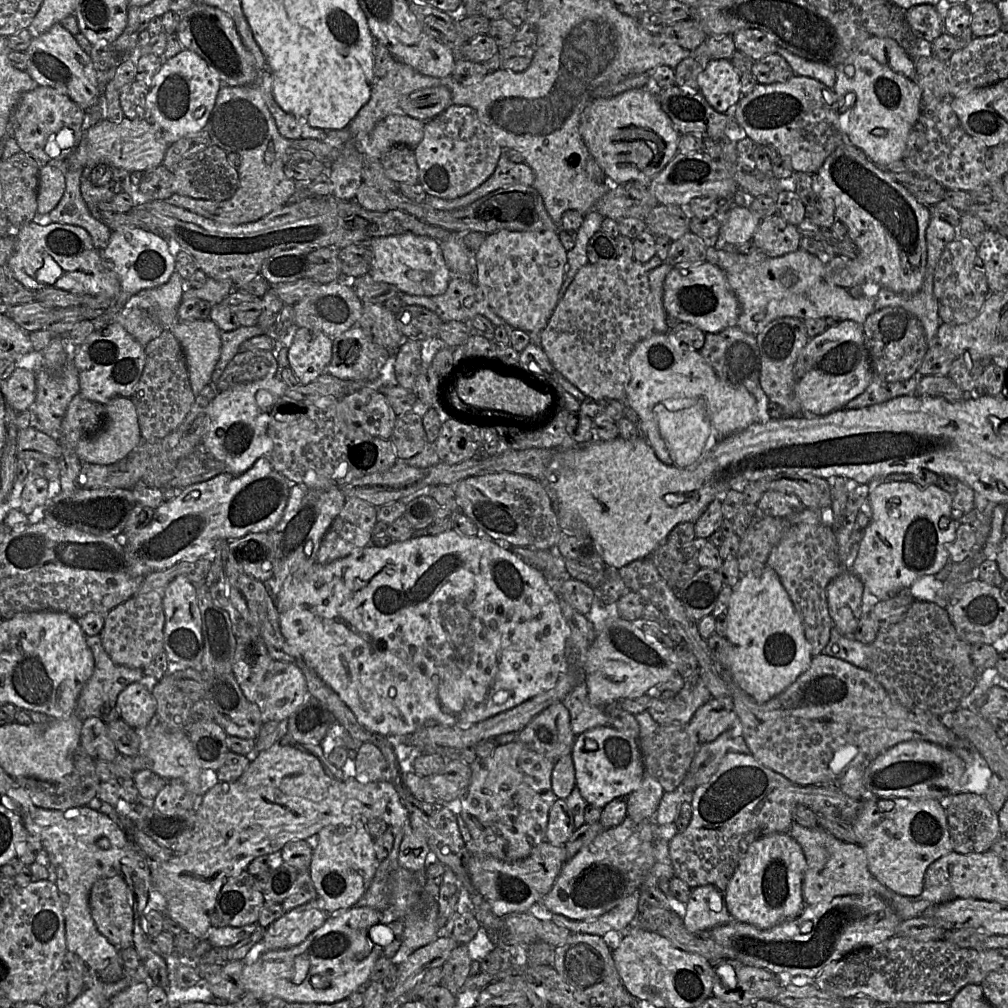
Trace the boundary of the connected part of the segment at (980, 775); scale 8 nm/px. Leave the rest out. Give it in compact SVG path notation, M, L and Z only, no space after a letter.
M955 749L965 763L961 779L961 793L975 793L985 796L994 774L987 761L977 750Z

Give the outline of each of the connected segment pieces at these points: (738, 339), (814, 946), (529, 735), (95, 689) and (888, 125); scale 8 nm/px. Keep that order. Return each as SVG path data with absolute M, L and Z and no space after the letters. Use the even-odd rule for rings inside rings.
M737 326L726 328L717 333L706 333L704 345L699 352L722 381L730 385L742 386L753 395L759 409L760 421L790 417L783 407L769 400L761 387L760 355L756 336L743 332Z
M849 895L805 906L794 918L788 919L769 929L759 929L753 925L732 920L708 932L716 943L725 948L725 955L742 964L763 968L777 975L794 978L804 976L813 980L823 969L843 958L852 951L882 943L896 935L900 918L883 899L870 895Z
M562 702L550 705L517 733L517 739L554 761L572 754L576 735L571 729L568 709Z
M99 635L86 636L86 643L93 653L94 671L82 689L74 710L74 714L82 721L90 717L101 717L106 706L116 703L120 692L130 684L139 682L144 676L141 668L115 664L106 653Z
M870 37L841 64L836 66L834 92L839 97L840 127L846 141L862 150L876 166L902 160L911 130L922 111L922 89L915 60L891 38Z

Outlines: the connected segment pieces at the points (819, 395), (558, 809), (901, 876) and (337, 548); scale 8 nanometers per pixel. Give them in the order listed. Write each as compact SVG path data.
M843 320L809 338L794 366L795 393L804 411L823 416L843 409L850 400L862 394L872 375L862 325Z
M558 798L549 811L546 841L564 847L574 831L572 812L565 800Z
M871 794L860 799L860 809L852 823L860 845L866 853L871 874L896 894L915 897L924 889L928 867L942 856L953 851L949 824L943 801L936 799L884 798Z
M357 497L346 502L323 536L317 562L325 565L344 559L370 545L378 508Z

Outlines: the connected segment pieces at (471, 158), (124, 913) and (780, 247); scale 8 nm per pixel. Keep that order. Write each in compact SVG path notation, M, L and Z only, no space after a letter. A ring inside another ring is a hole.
M454 104L425 123L423 138L413 149L418 183L427 196L444 200L463 197L483 184L495 171L503 150L473 108Z
M121 875L96 881L89 894L91 916L99 932L118 949L132 947L130 890Z
M777 214L772 215L760 221L752 237L753 245L769 257L780 257L794 252L800 248L800 239L802 238L797 226L788 223Z

